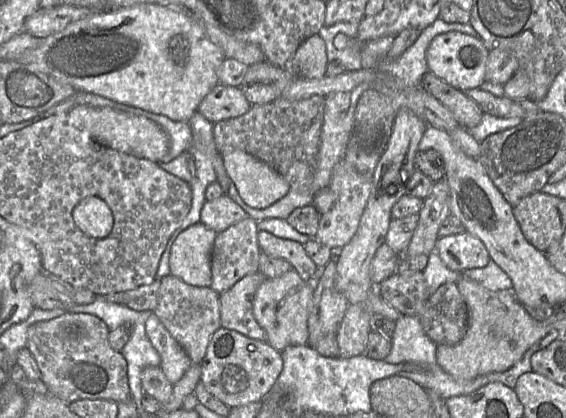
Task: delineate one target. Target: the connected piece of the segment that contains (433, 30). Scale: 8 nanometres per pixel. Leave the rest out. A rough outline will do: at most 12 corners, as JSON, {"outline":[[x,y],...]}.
{"outline":[[437,18],[398,58],[384,57],[375,70],[408,87],[421,87],[426,51],[439,34],[479,37],[470,23]]}

